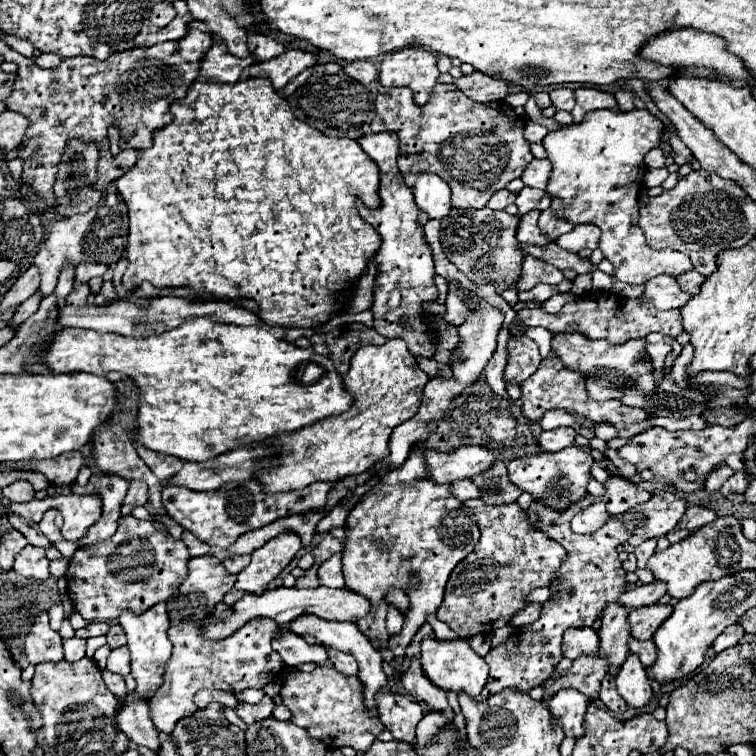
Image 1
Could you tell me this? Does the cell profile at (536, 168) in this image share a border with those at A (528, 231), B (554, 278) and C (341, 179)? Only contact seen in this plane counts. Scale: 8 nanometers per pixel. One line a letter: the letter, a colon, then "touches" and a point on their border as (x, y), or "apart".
A: apart
B: apart
C: apart

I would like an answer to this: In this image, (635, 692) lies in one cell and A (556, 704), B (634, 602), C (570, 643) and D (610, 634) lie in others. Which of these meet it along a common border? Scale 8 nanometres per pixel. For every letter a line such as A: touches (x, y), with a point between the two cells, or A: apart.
A: apart
B: apart
C: apart
D: touches (620, 664)

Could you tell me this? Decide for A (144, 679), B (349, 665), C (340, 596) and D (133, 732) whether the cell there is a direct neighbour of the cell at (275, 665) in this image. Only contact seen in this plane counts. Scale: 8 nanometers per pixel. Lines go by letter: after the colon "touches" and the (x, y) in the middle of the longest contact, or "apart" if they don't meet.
A: touches (166, 664)
B: apart
C: touches (239, 628)
D: touches (151, 718)

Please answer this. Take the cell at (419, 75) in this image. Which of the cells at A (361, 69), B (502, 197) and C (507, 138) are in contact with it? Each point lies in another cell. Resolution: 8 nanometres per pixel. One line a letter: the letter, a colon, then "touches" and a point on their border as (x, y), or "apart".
A: touches (378, 71)
B: apart
C: touches (410, 92)

